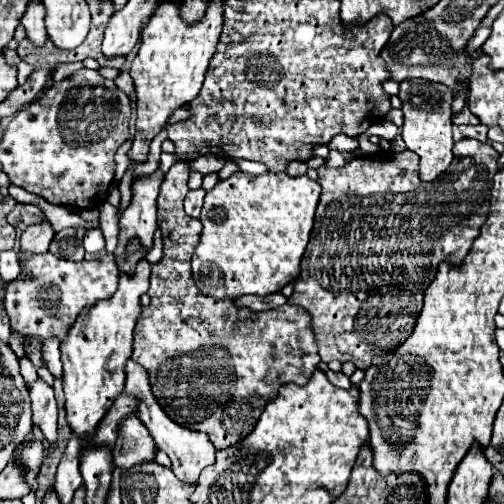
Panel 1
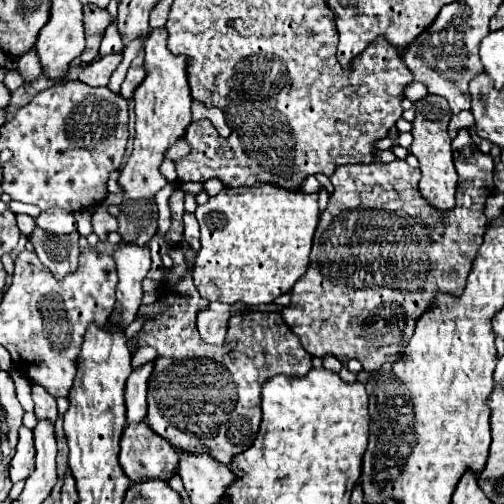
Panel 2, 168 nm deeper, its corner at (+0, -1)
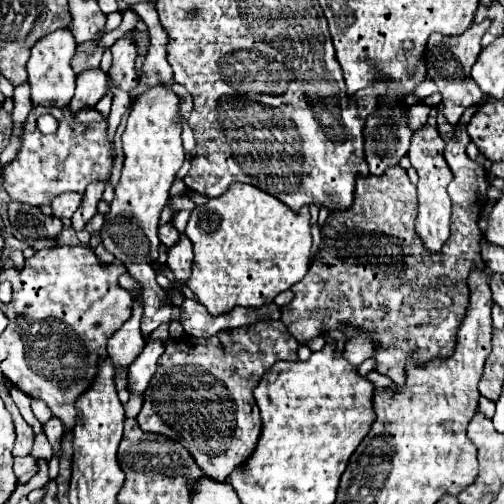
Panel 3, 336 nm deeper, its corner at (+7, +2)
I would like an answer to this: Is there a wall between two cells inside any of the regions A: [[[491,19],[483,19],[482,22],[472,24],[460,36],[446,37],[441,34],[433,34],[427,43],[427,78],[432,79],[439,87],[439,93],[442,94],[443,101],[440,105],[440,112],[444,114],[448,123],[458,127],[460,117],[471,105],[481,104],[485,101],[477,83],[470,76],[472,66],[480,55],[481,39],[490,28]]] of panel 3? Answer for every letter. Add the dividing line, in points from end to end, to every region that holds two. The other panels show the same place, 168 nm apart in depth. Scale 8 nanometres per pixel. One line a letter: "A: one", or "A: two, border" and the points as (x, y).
A: one

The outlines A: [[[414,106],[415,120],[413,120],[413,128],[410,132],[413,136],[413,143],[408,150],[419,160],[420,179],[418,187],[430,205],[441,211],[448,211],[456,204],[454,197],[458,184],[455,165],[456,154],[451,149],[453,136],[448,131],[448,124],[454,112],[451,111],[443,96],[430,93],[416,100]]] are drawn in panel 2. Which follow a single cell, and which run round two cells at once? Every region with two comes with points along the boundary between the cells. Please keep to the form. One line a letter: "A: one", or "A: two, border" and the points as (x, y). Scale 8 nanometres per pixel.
A: one

